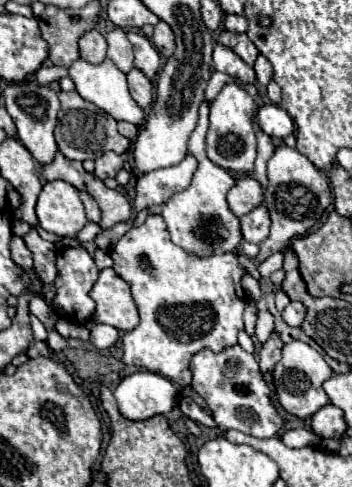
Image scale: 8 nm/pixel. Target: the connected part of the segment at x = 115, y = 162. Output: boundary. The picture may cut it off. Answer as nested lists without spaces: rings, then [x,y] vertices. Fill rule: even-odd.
[[[106,151],[100,159],[96,159],[96,177],[108,179],[114,177],[122,169],[122,157],[114,151]]]

